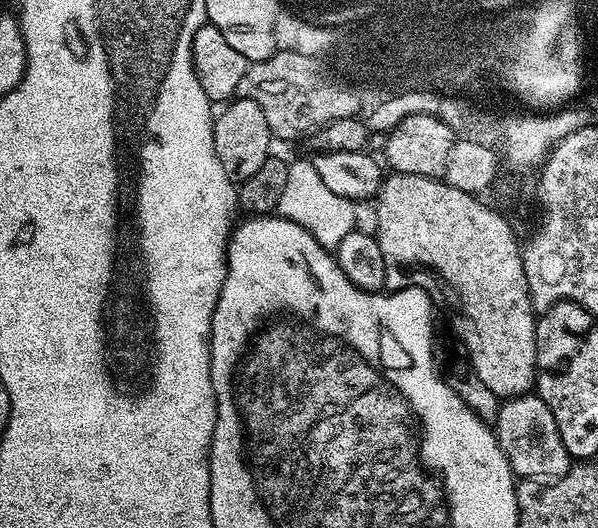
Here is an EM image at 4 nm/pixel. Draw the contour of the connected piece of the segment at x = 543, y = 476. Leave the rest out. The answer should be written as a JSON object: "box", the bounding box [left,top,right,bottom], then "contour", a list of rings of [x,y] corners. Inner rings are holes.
{"box":[493,394,573,481],"contour":[[[538,394],[517,395],[506,400],[500,406],[493,430],[499,440],[499,447],[505,453],[516,476],[526,477],[531,481],[554,481],[560,479],[573,466],[572,457],[565,449],[565,441],[561,441],[557,421],[553,421],[549,405],[545,405],[545,401]]]}

